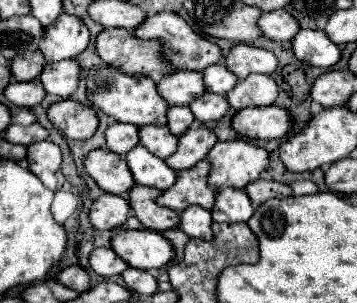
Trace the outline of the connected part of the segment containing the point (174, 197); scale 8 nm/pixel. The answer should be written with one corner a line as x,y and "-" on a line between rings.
201,160
201,164
197,164
185,172
179,172
177,184
173,184
173,188
165,190
163,196
157,198
157,204
169,206
171,210
175,210
179,214
193,204
199,204
199,206
211,210
215,204
217,188
209,186
207,176
209,176
209,160

